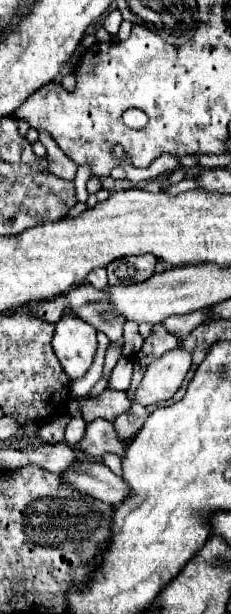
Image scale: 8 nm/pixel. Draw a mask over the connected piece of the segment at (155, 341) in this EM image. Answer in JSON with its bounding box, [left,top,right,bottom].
[132,324,192,384]

